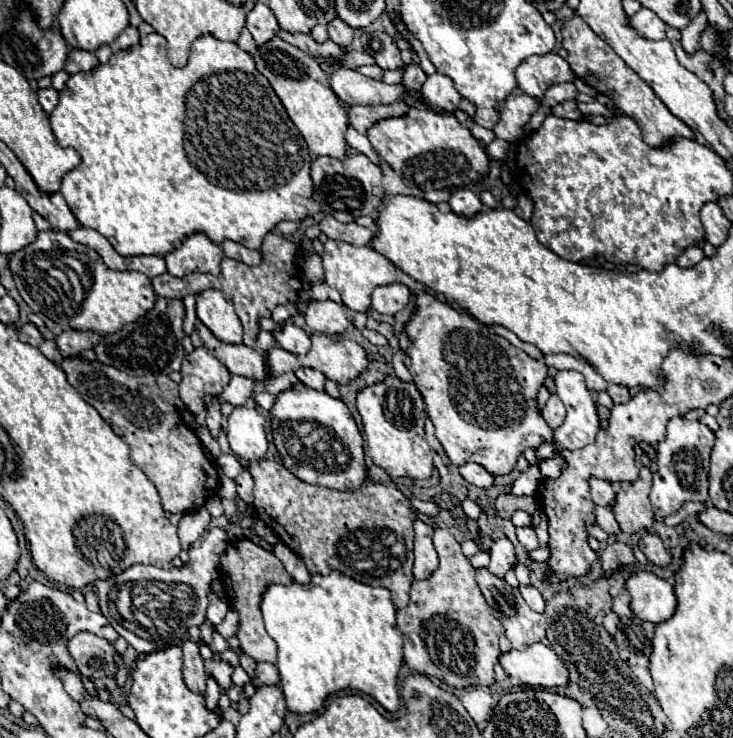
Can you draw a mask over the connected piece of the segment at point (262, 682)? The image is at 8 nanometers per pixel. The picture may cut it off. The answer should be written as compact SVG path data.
M261 662L255 668L255 686L277 686L279 684L279 672L273 664Z

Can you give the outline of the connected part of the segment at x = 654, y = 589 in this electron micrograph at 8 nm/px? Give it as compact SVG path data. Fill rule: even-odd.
M649 570L635 572L627 580L627 592L633 598L633 614L645 622L659 624L675 614L677 598L673 586Z

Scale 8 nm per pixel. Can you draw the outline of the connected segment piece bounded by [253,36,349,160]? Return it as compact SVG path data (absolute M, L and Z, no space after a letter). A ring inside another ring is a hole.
M279 36L259 46L253 58L255 58L257 70L263 76L267 76L267 80L275 88L279 100L283 102L289 118L293 120L293 124L305 138L309 150L315 156L329 156L329 158L343 160L349 150L349 144L345 140L345 132L349 128L349 116L345 106L333 94L327 82L327 72L321 70L317 60L309 56L307 52L299 50L297 46L281 40Z

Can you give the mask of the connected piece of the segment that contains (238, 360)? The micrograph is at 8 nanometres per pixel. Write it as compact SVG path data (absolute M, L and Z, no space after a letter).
M199 320L195 322L195 332L201 336L203 346L211 350L211 354L219 358L229 368L231 374L241 374L241 376L255 378L255 380L261 380L267 376L267 364L265 364L265 356L261 354L261 350L249 348L245 344L225 344L217 340L211 334L211 330Z

